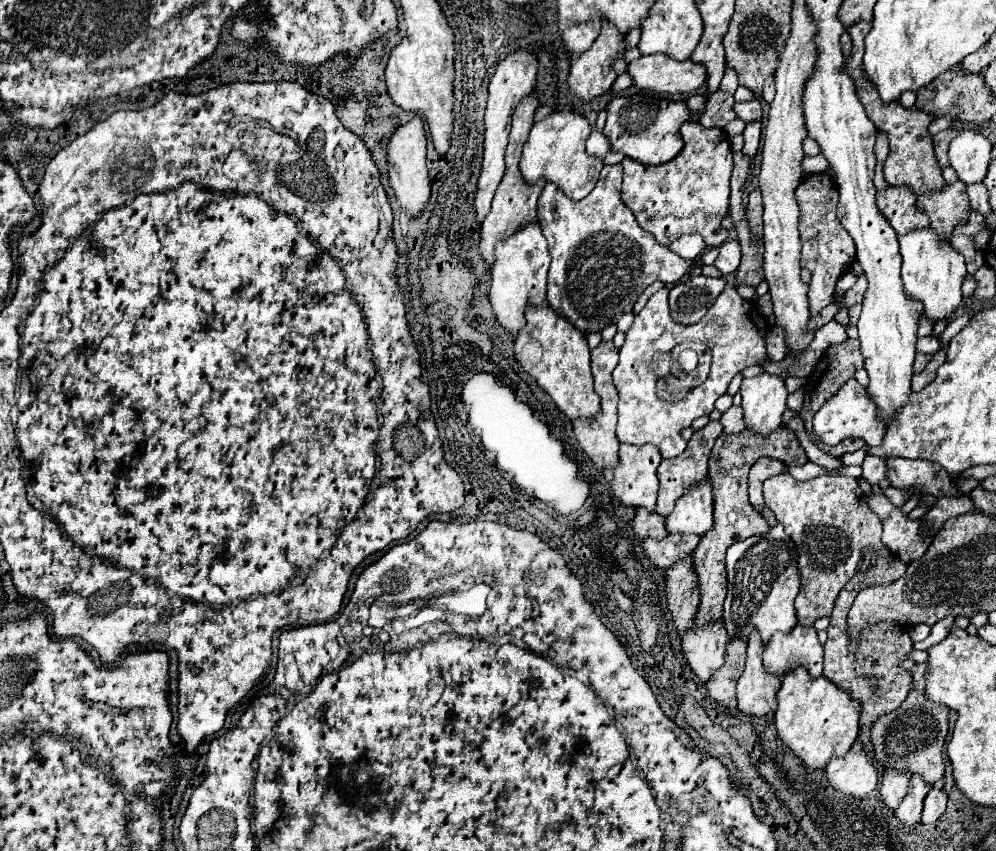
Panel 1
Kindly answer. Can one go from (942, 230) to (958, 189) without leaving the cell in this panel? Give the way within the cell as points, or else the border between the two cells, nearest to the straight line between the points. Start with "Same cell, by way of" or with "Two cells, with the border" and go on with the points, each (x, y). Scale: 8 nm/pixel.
Same cell, by way of (948, 209)

